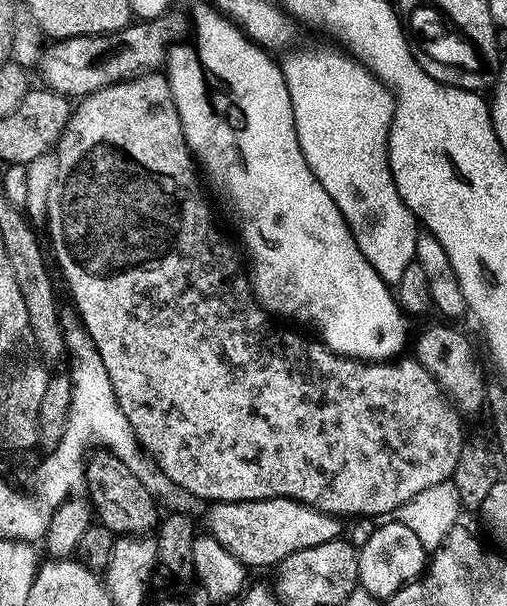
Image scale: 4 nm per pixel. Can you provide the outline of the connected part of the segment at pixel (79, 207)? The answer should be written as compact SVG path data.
M142 72L94 94L86 94L76 103L65 130L55 143L55 151L59 158L58 178L50 188L47 213L53 252L69 284L75 311L107 368L119 407L131 422L131 428L145 454L175 484L197 497L205 498L209 504L293 498L338 516L389 516L424 489L452 479L455 464L459 464L459 456L467 441L465 426L461 423L463 415L435 380L435 376L431 376L427 368L417 363L416 357L401 356L396 360L367 362L359 358L346 358L344 354L334 354L328 346L312 337L304 338L293 330L280 330L265 307L253 297L250 279L240 274L238 247L233 247L213 223L213 214L197 183L199 170L185 139L185 129L181 126L179 112L169 91L169 80L164 73Z

